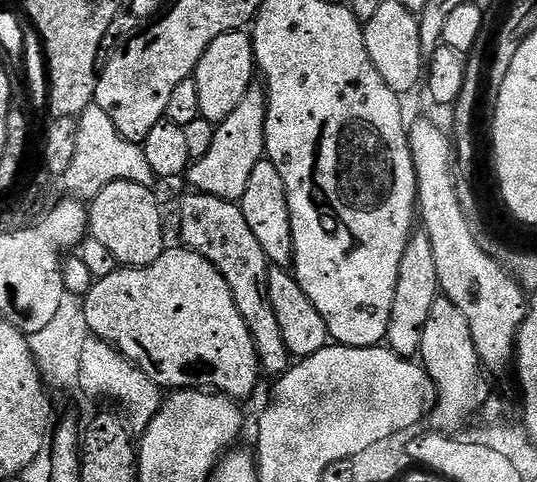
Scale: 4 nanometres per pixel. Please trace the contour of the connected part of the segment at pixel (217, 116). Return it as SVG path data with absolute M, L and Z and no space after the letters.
M246 30L220 34L216 42L204 50L200 62L196 66L192 79L196 82L198 93L200 93L200 117L196 122L188 122L184 128L184 134L188 141L188 154L191 161L204 158L208 150L212 150L212 138L214 129L222 123L232 110L248 94L251 84L256 80L256 65L254 62L254 41L251 33Z

